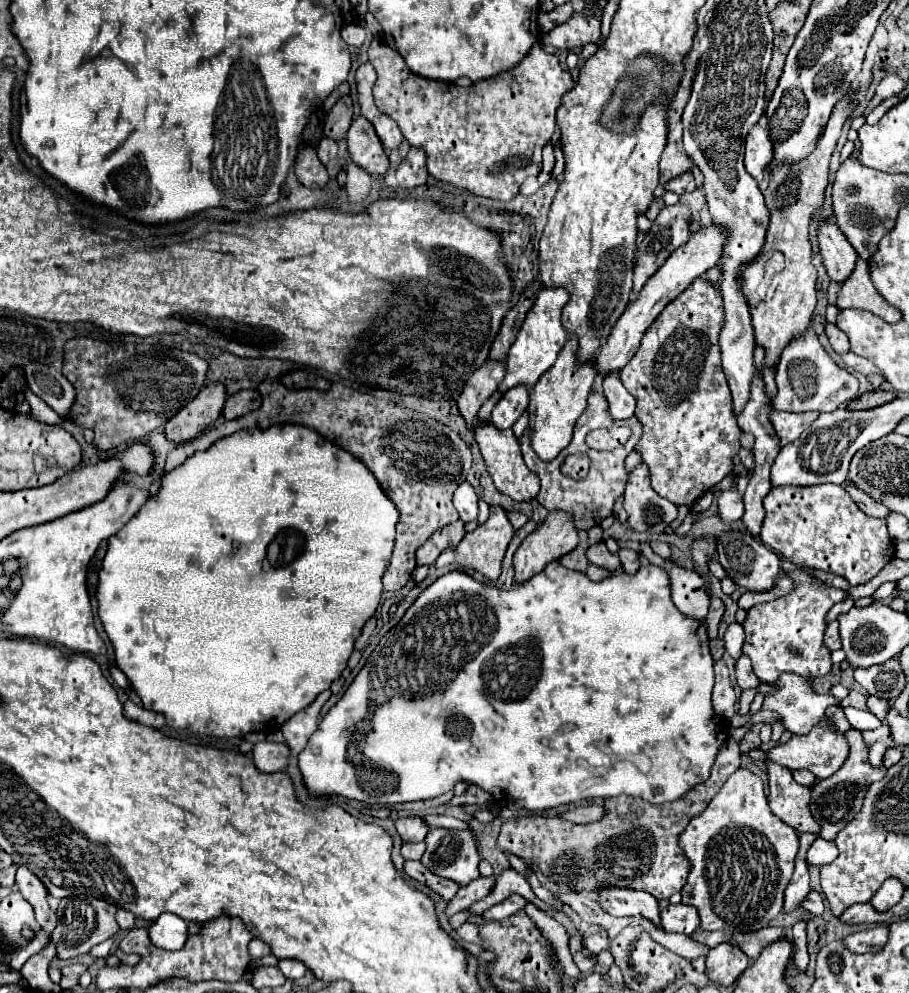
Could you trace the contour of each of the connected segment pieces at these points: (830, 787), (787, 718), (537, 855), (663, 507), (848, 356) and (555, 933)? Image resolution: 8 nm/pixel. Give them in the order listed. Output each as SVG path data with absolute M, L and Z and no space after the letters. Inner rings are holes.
M849 729L843 735L845 735L845 739L847 739L847 743L851 747L847 761L843 763L843 767L837 773L833 773L827 779L819 779L811 787L811 813L813 813L815 821L821 825L819 837L823 837L827 841L833 841L835 833L839 833L839 829L843 829L859 813L859 809L863 805L863 797L865 797L869 785L883 779L885 773L887 773L887 769L883 765L873 767L869 763L869 759L867 759L867 743L863 741L859 731Z
M783 673L775 683L771 683L771 685L775 687L775 691L769 693L769 695L765 695L761 709L779 713L781 719L783 719L783 725L785 725L786 730L795 733L795 735L805 735L805 733L811 731L819 722L819 719L823 717L823 713L825 713L827 707L839 703L839 701L837 701L835 697L831 697L831 695L819 695L819 693L813 689L811 683L813 683L811 679L799 677L799 675L795 675L795 673Z
M731 739L723 745L717 761L711 769L711 777L705 783L695 785L679 801L651 805L637 797L611 797L605 799L607 817L599 823L577 825L561 817L521 817L503 823L497 837L497 847L503 853L521 857L535 863L539 871L555 885L567 885L573 891L599 891L603 887L641 889L655 899L669 899L681 891L687 881L689 861L683 857L677 839L689 821L701 815L709 801L719 793L723 783L741 767L739 745ZM571 855L571 857L561 857Z
M645 463L637 465L629 473L625 499L625 511L629 513L629 525L635 531L647 533L665 533L669 523L677 517L675 505L663 499L653 487L649 479L649 467Z
M845 353L845 355L841 355L841 359L845 361L845 365L847 367L851 367L851 369L855 369L855 371L859 371L861 375L865 375L865 377L869 377L869 375L879 375L879 377L883 377L883 373L881 373L881 369L879 367L875 367L871 361L867 361L867 359L863 359L863 357L859 357L859 355L855 355L855 353Z
M529 903L529 905L525 907L525 913L535 921L539 933L549 941L549 945L551 945L551 949L555 951L557 959L563 963L565 973L571 975L571 977L577 977L577 975L579 975L579 969L577 969L577 965L575 965L575 961L573 961L573 957L571 957L571 953L569 953L569 945L567 945L567 937L569 937L569 935L567 935L567 931L565 931L565 927L559 925L559 923L557 923L553 917L549 917L545 911L537 909L533 903Z

